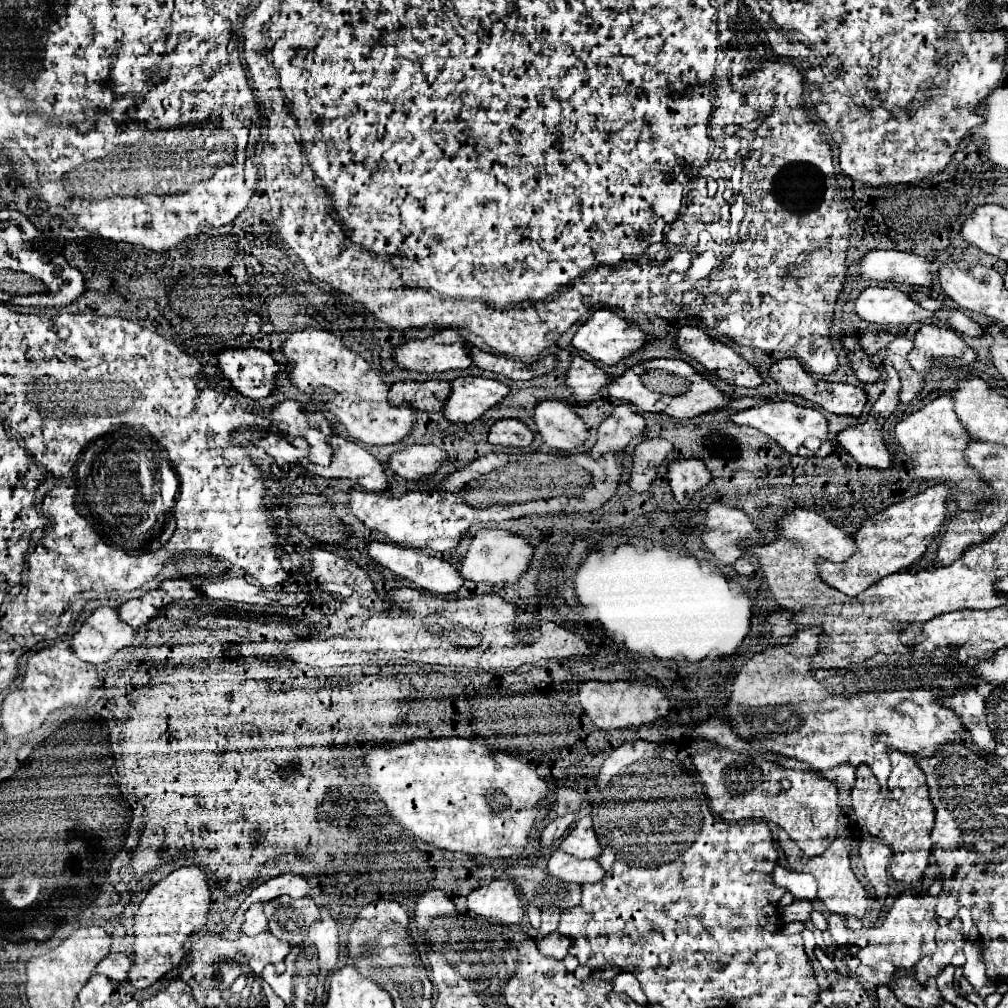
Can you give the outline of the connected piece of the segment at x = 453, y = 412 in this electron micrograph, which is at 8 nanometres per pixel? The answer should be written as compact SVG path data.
M457 377L451 381L451 393L441 407L441 413L449 421L471 423L479 419L483 411L497 405L507 393L509 387L493 379Z

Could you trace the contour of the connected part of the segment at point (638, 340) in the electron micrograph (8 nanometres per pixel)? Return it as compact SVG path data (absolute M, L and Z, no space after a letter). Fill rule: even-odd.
M597 309L575 333L573 337L573 347L581 353L591 355L591 359L599 361L601 365L615 365L619 359L627 357L629 353L637 351L645 343L645 333L639 331L635 325L627 323L619 315L615 315L609 309Z

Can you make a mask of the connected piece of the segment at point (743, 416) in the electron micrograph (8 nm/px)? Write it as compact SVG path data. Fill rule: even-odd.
M761 399L761 401L757 401L755 407L733 413L731 421L737 423L737 425L749 425L749 427L759 429L761 433L765 433L773 441L777 441L791 455L825 457L825 455L833 453L833 449L835 449L833 441L829 439L827 419L823 417L823 413L819 413L815 409L799 407L791 401L765 401L765 399Z

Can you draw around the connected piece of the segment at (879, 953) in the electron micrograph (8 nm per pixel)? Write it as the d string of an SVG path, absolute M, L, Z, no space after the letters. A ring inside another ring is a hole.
M901 893L893 907L889 909L885 921L881 927L871 929L869 943L859 949L859 959L863 965L873 965L879 959L891 961L895 967L913 967L921 955L933 953L935 951L935 931L937 931L937 921L935 921L935 909L933 901L915 893Z

